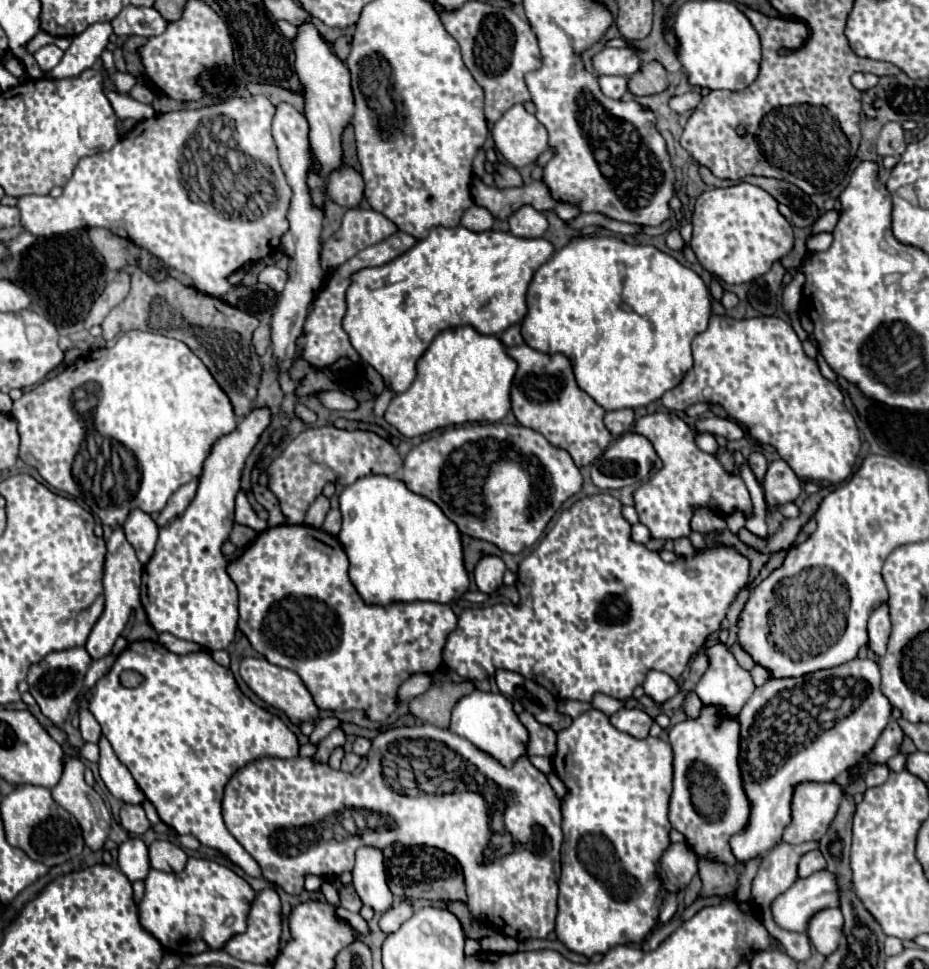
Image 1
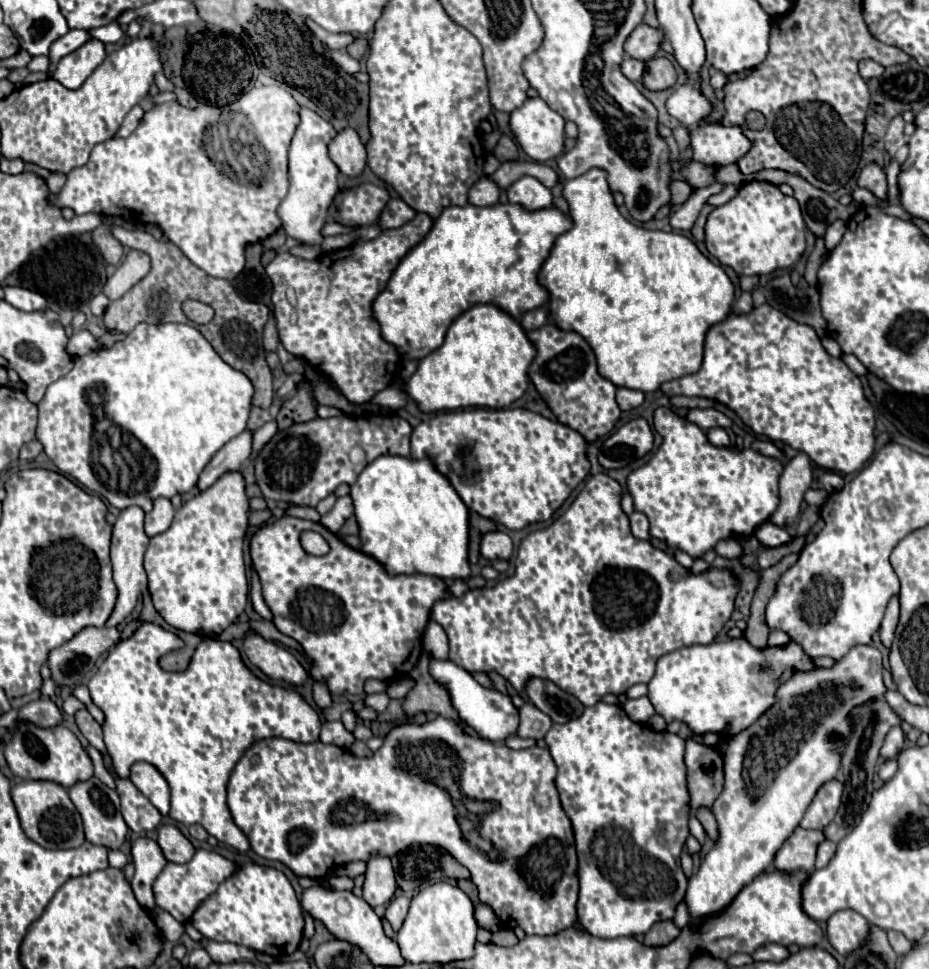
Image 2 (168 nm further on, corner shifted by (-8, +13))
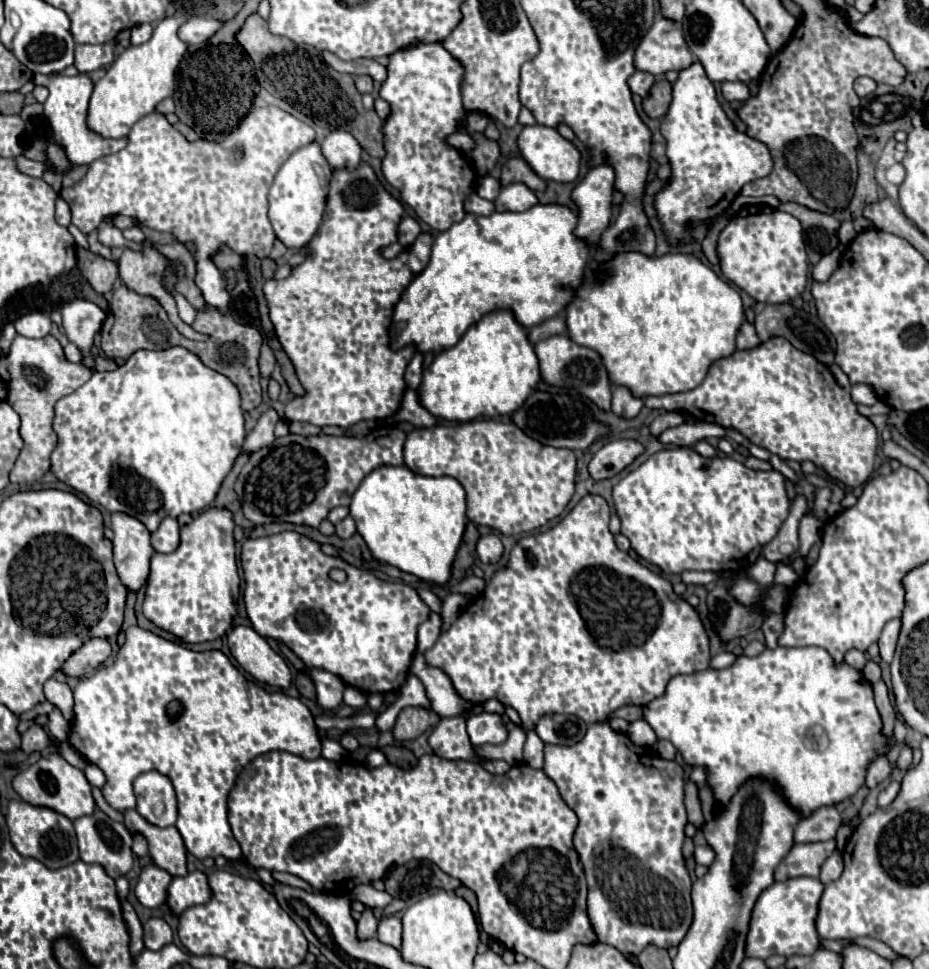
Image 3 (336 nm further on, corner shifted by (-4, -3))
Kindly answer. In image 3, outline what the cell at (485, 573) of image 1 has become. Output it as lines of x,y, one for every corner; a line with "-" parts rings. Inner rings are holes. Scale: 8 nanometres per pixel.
486,534
480,536
478,544
476,544
476,554
482,562
498,562
502,556
502,542
496,534

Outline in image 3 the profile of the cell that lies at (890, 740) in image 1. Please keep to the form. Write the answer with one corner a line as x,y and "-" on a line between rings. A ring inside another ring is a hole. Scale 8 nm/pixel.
880,756
880,758
874,760
874,764
868,768
868,774
866,774
866,786
872,790
872,788
876,788
878,784
882,784
888,776
890,776
890,764
888,764
888,758
886,758
886,756

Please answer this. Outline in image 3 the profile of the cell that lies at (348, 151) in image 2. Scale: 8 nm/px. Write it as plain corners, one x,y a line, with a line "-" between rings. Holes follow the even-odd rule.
344,130
330,132
324,140
320,140
320,146
322,146
324,158
332,168
354,170
360,162
362,148
350,132
344,132

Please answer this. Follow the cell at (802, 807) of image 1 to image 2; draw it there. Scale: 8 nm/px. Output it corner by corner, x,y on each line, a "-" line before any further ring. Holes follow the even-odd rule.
828,780
828,784
822,784
808,806
800,826
808,830
822,830
828,826
840,808
840,798
842,798
842,782
838,780

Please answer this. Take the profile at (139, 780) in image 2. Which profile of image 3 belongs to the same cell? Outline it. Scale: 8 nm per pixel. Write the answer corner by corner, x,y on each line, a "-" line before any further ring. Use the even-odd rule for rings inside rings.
150,770
136,778
134,792
138,806
136,810
144,816
150,824
166,828
174,826
178,816
176,792
168,776

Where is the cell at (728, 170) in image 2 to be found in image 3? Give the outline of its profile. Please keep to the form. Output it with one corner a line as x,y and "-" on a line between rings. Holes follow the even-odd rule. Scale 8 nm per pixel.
794,202
780,204
780,210
796,216
800,220
800,224
804,228
806,254
812,264
816,264
824,254
832,252
840,244
840,240
838,240
840,222
834,216
808,210
808,208
794,204

